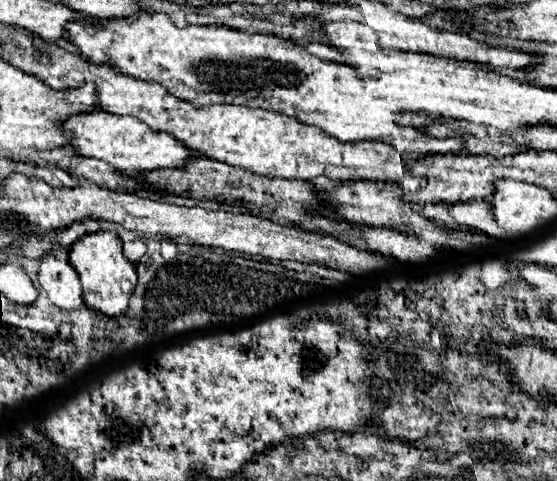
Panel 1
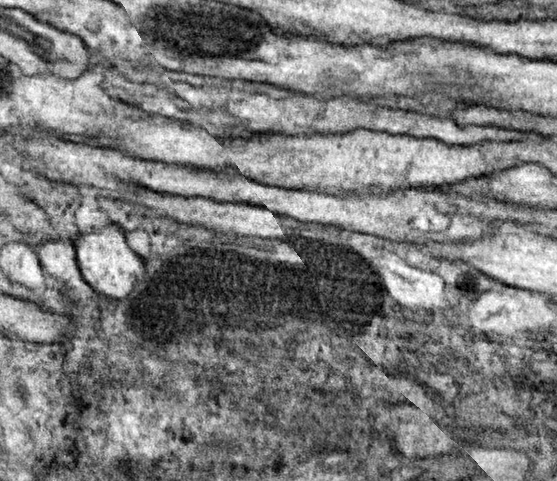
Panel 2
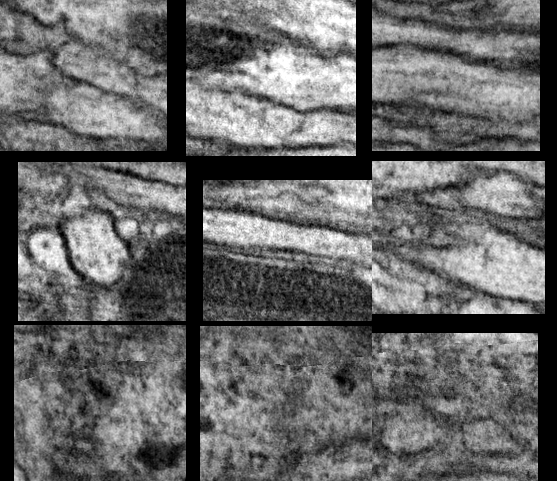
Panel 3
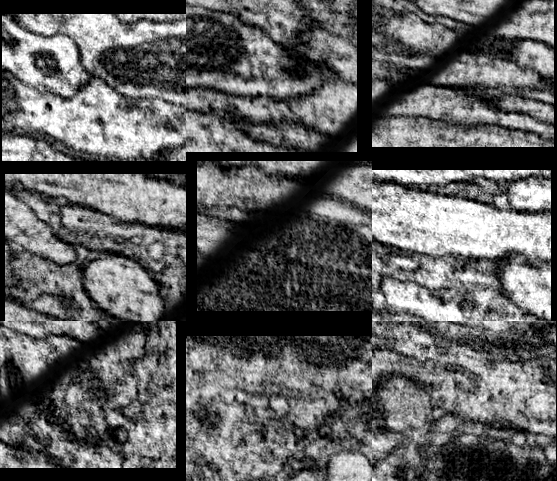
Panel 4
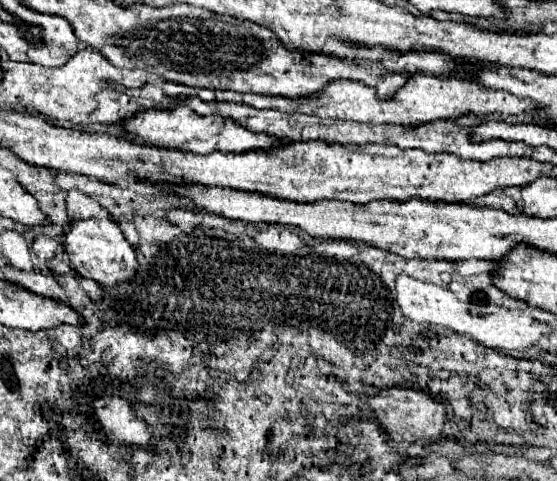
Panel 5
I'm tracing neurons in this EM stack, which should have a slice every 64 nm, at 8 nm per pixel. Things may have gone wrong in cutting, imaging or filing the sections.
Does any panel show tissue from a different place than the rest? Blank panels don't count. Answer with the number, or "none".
none

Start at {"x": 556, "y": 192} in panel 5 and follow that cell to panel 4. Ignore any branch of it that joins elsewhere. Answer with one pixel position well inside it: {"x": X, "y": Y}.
{"x": 535, "y": 195}

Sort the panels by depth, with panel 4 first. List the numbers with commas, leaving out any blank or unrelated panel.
4, 5, 2, 3, 1

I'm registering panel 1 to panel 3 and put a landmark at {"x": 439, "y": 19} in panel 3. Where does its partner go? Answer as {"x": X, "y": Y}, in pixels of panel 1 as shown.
{"x": 476, "y": 29}

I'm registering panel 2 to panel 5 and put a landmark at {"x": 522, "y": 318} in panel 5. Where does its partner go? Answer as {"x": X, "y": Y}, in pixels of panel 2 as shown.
{"x": 510, "y": 303}

